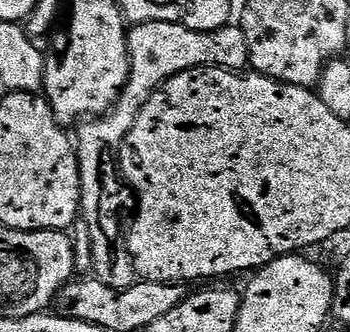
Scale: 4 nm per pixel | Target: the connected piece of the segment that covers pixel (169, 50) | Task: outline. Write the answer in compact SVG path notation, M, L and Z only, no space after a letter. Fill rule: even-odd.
M179 22L144 23L129 30L126 42L130 52L130 78L122 88L118 101L110 112L100 117L86 119L77 126L76 152L80 187L82 188L81 216L88 221L91 232L92 255L94 256L93 276L110 285L113 289L126 289L134 284L136 274L130 262L127 238L118 230L113 221L114 213L106 209L106 200L113 195L113 173L116 173L116 158L132 123L136 123L138 113L148 103L148 99L170 77L189 69L228 69L242 71L250 64L248 39L244 39L241 24L231 23L216 31L192 31Z

